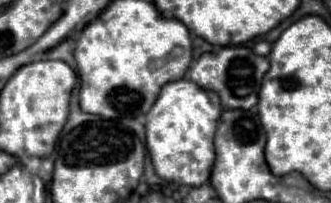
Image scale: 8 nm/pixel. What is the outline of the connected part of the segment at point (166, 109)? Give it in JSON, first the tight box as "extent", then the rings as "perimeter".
{"extent":[147,79,221,187],"perimeter":[[[179,79],[173,83],[167,83],[155,105],[151,107],[151,111],[147,113],[147,151],[151,157],[151,163],[155,167],[155,173],[173,183],[173,185],[191,185],[191,187],[199,187],[203,183],[209,181],[211,177],[211,169],[215,163],[215,149],[213,149],[213,135],[217,129],[217,121],[221,115],[221,103],[219,103],[219,95],[207,89],[201,89],[197,83],[189,81],[189,79]]]}

